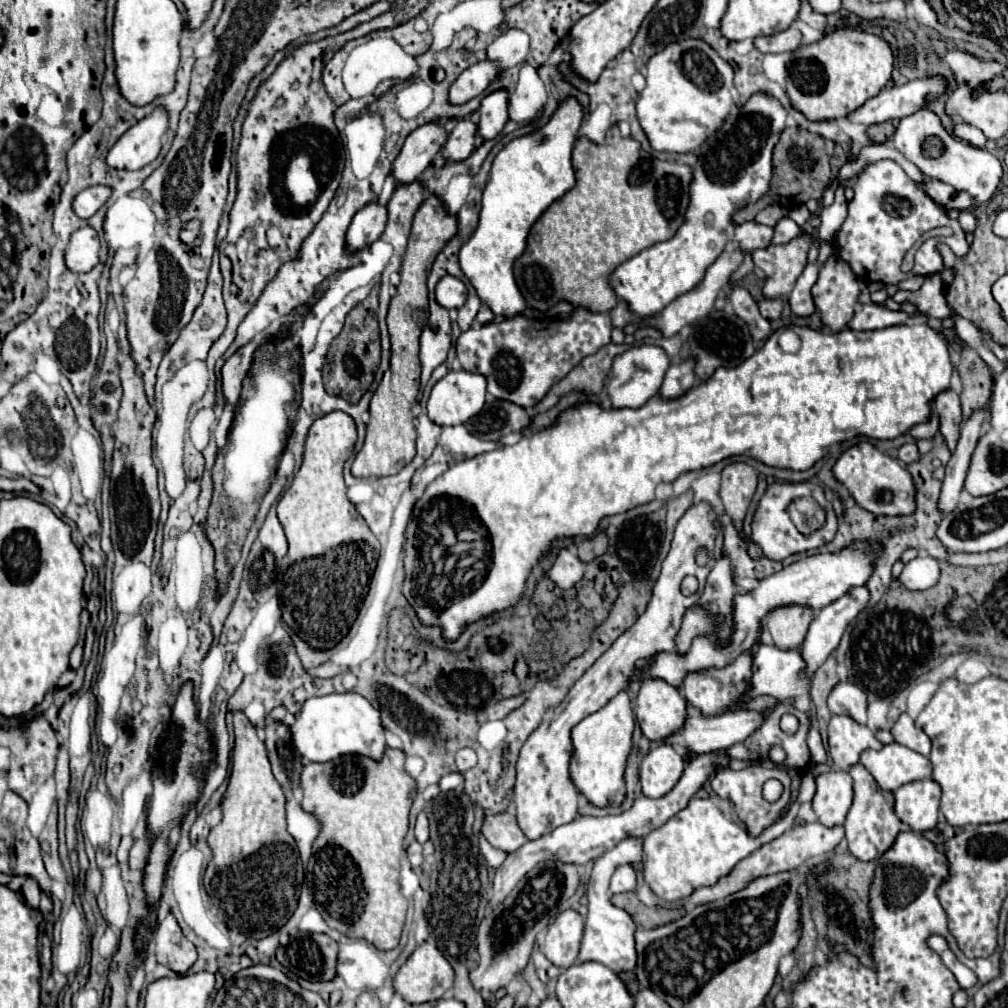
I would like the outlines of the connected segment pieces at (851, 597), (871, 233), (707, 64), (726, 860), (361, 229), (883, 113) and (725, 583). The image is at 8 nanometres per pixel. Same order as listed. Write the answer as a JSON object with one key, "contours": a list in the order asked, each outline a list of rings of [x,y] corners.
{"contours":[[[[867,585],[853,587],[845,597],[833,601],[825,609],[815,615],[805,641],[803,641],[803,659],[807,663],[807,677],[829,657],[831,651],[837,649],[847,625],[867,607],[869,589]]],[[[893,159],[869,163],[855,179],[853,191],[855,195],[849,201],[849,215],[835,237],[835,251],[865,283],[893,281],[897,285],[899,281],[911,277],[913,273],[901,273],[899,265],[905,251],[911,249],[925,231],[949,225],[957,233],[957,237],[965,233],[959,227],[959,221],[951,219],[943,207],[939,207],[929,195],[925,195]]],[[[689,39],[689,49],[683,43],[669,43],[663,51],[655,53],[647,65],[645,65],[645,77],[647,87],[639,93],[637,99],[637,117],[639,123],[655,151],[675,151],[675,153],[687,153],[695,151],[703,145],[703,141],[713,135],[725,117],[729,115],[733,97],[733,67],[719,57],[719,53],[705,43],[703,39]]],[[[813,763],[801,777],[801,787],[797,801],[789,809],[787,817],[777,825],[765,829],[761,837],[749,837],[737,823],[725,819],[721,809],[715,805],[711,797],[697,799],[693,797],[685,809],[673,815],[661,829],[651,831],[645,837],[643,845],[643,861],[645,861],[645,881],[653,889],[653,893],[663,901],[675,901],[689,897],[695,889],[705,885],[715,885],[719,877],[727,875],[743,857],[751,855],[761,845],[771,842],[783,831],[791,829],[794,825],[799,805],[809,803],[815,793],[815,779],[813,779]]],[[[371,201],[365,207],[361,207],[355,217],[353,223],[347,231],[347,245],[349,251],[361,251],[363,247],[371,245],[373,241],[377,241],[383,233],[387,225],[387,207],[381,205],[379,201]]],[[[929,77],[907,81],[905,85],[895,85],[891,89],[883,89],[879,95],[865,101],[859,109],[855,109],[847,119],[853,123],[873,125],[889,119],[903,119],[923,105],[927,105],[933,97],[945,91],[943,77]]],[[[719,553],[719,557],[715,559],[715,565],[707,577],[703,595],[683,617],[681,629],[675,637],[677,651],[685,653],[685,649],[689,649],[689,645],[693,643],[693,637],[701,637],[701,633],[713,633],[713,637],[721,637],[721,641],[729,641],[729,633],[733,633],[733,597],[737,597],[737,593],[749,593],[749,591],[735,583],[729,557],[725,553]]]]}

